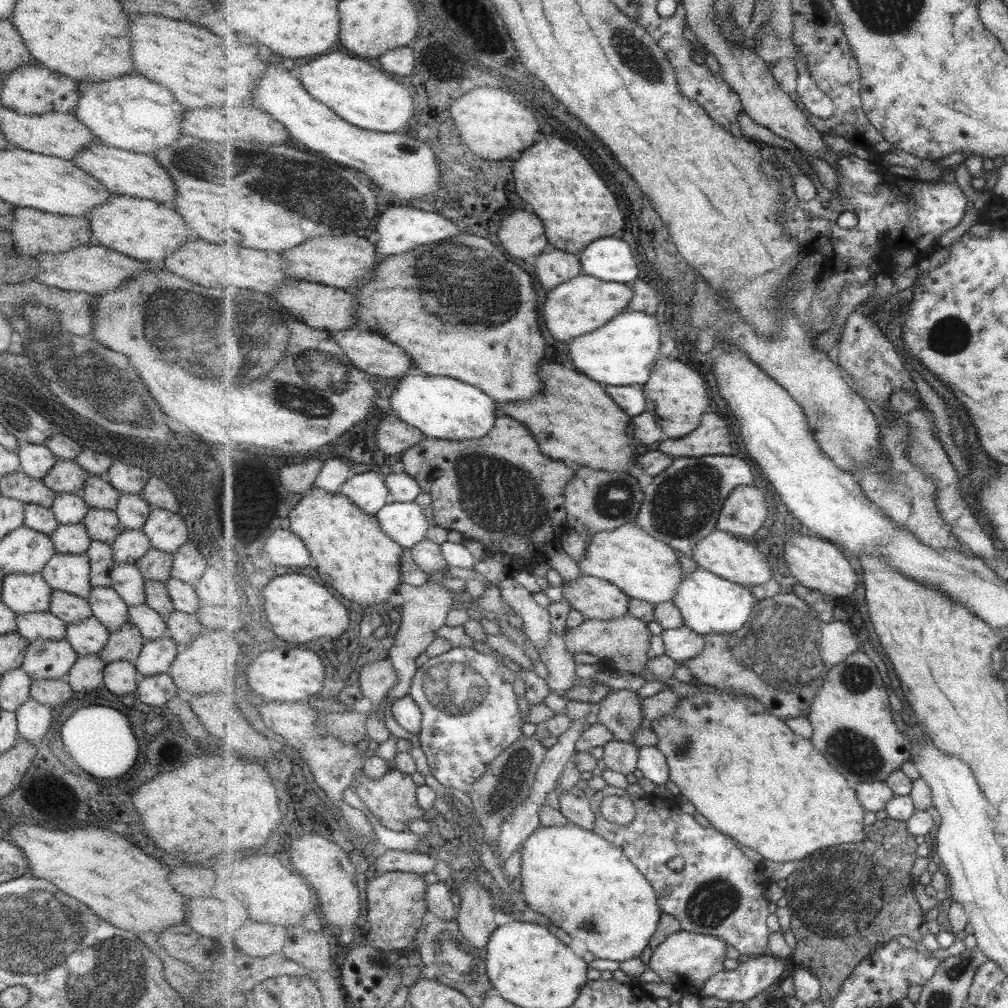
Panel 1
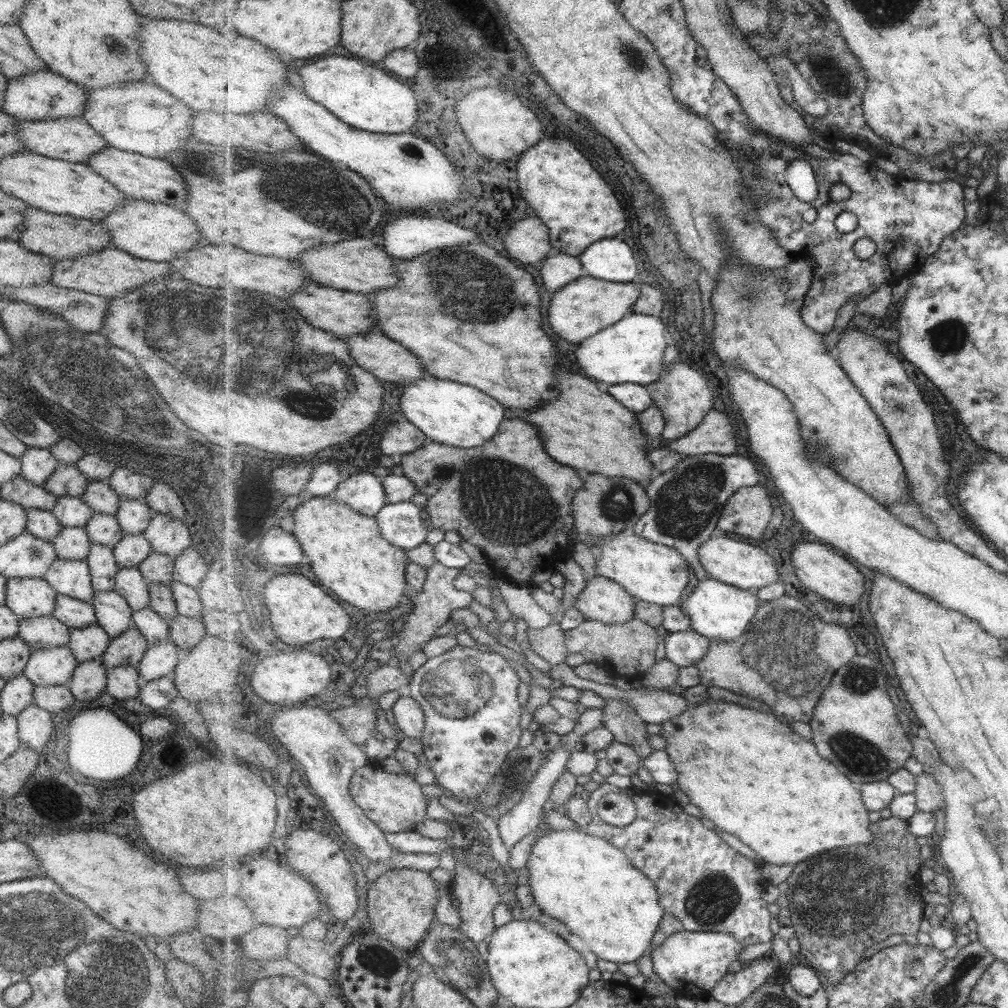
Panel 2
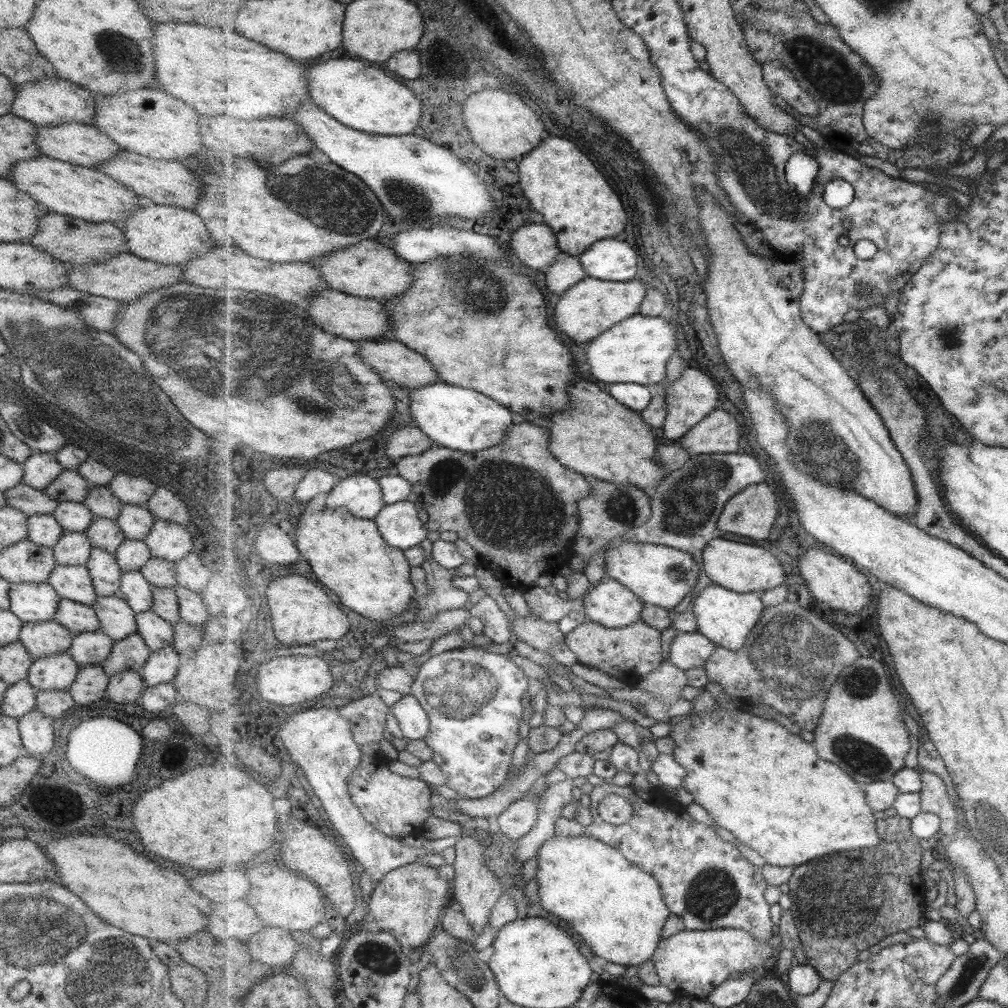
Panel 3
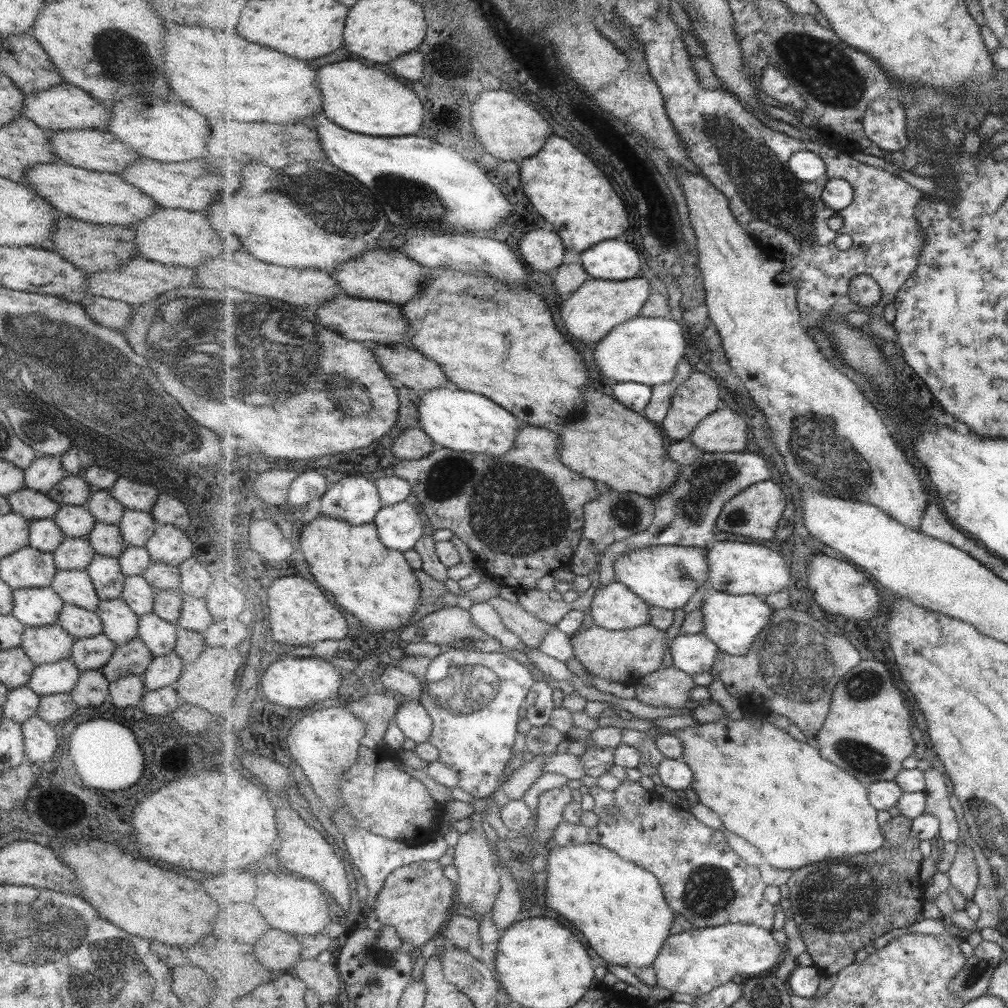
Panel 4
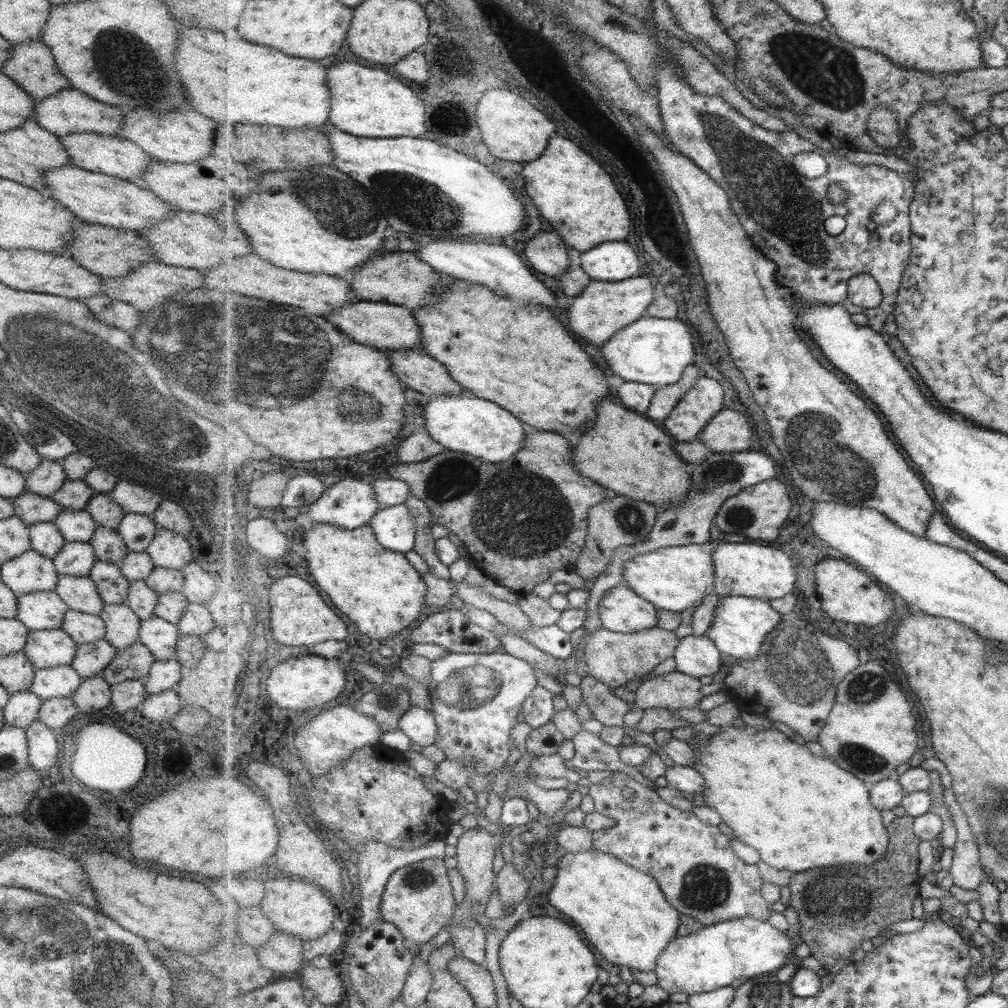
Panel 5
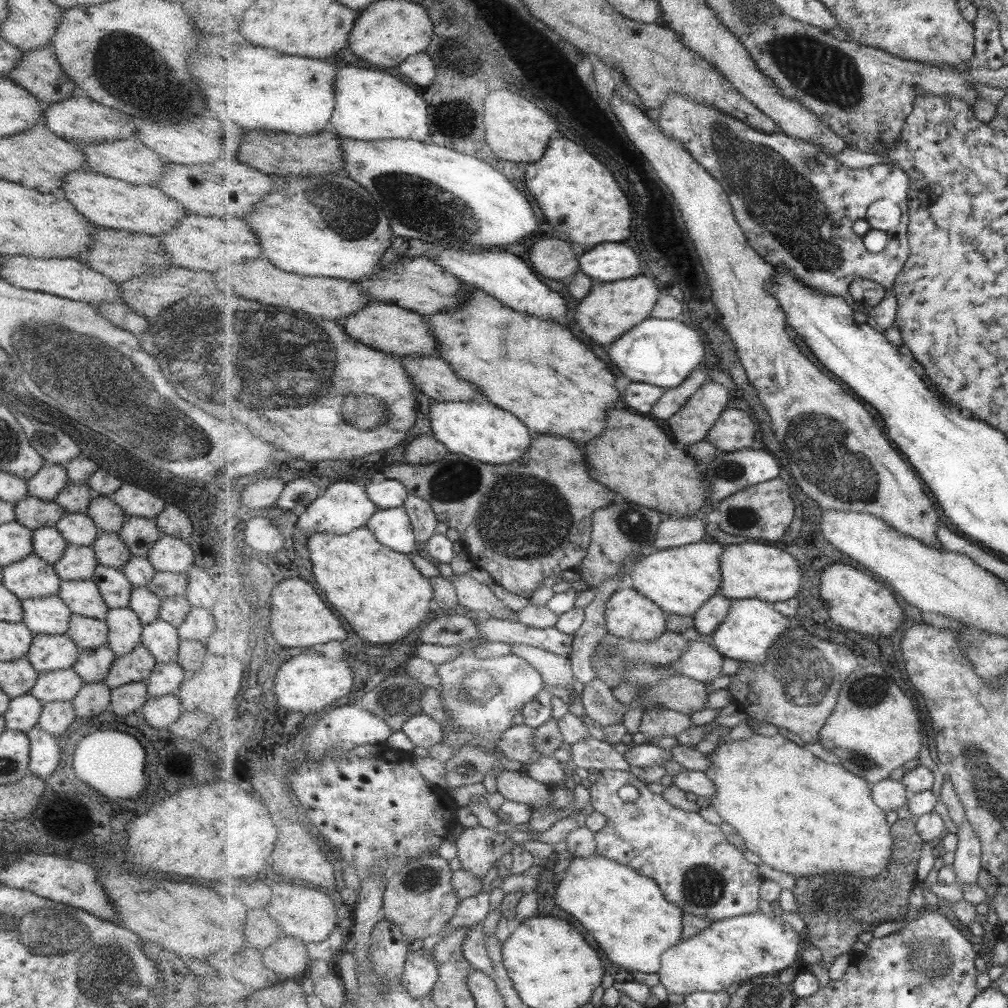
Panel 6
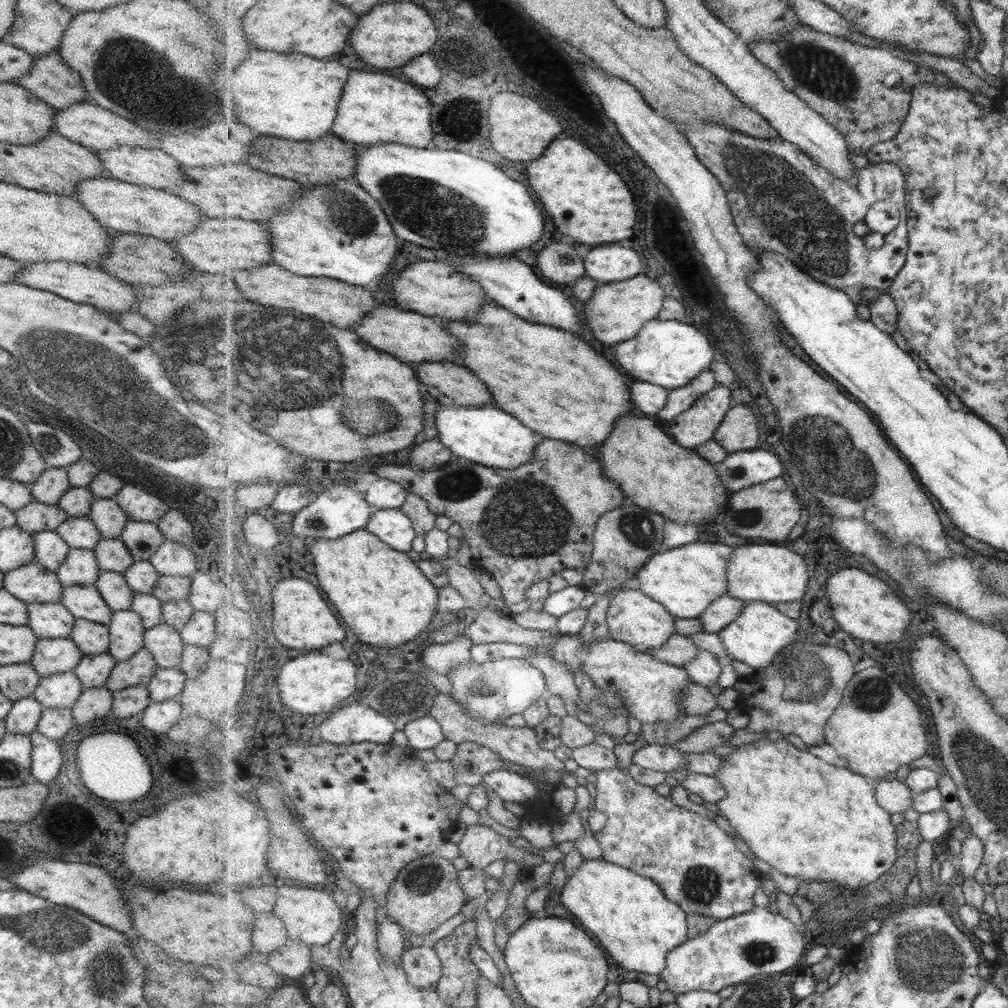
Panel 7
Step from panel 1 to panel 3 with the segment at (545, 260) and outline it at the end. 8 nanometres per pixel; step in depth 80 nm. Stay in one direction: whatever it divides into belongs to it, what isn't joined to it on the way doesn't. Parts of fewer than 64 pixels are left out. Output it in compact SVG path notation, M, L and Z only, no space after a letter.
M567 258L563 262L557 261L553 266L547 267L545 271L551 292L559 294L559 297L563 296L571 286L575 286L587 277L583 265L577 258Z

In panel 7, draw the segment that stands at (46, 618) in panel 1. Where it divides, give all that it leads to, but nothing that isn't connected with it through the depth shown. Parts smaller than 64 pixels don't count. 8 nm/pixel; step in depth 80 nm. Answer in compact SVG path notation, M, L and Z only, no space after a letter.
M69 638L38 639L29 664L43 678L72 671L81 657L82 653Z

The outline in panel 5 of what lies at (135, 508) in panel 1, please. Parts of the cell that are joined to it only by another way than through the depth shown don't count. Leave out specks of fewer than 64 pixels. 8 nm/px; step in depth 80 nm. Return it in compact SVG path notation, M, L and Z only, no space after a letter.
M124 513L117 534L131 552L143 552L153 540L156 524L145 514Z

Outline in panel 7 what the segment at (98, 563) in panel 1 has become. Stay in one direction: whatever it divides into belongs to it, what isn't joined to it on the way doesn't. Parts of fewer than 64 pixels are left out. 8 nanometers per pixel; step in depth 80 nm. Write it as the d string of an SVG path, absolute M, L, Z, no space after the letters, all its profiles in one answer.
M99 570L93 586L112 612L130 609L134 593L129 589L121 573Z

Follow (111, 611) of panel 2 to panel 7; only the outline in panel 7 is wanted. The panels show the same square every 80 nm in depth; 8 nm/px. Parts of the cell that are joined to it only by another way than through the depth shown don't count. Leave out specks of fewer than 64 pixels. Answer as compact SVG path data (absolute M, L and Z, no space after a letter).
M130 609L111 612L111 621L107 627L108 654L116 662L127 660L142 647L144 628L139 616Z

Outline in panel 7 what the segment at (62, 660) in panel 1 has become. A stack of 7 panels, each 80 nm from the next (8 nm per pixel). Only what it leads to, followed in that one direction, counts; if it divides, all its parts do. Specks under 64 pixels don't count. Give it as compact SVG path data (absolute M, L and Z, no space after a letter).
M73 671L61 672L59 674L52 674L51 676L44 676L38 680L35 690L32 691L32 697L42 704L44 709L62 708L71 709L72 704L77 700L84 688L80 680L76 677Z

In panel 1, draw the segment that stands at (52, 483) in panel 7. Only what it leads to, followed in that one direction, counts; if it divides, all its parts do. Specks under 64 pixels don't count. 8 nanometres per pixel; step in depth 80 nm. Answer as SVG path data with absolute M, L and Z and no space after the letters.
M20 443L16 450L20 471L35 480L42 479L58 458L44 444Z

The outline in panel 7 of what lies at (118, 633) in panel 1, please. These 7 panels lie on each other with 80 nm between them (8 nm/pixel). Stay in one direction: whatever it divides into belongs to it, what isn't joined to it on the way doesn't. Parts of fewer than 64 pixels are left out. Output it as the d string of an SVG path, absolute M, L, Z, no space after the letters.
M139 648L133 656L127 660L115 663L107 677L104 687L107 690L115 691L135 686L136 684L146 685L157 669L156 662L145 648Z

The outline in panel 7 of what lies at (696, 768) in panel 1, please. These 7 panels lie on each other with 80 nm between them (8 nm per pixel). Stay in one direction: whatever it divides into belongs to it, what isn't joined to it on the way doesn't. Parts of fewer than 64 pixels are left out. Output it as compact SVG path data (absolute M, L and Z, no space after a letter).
M783 738L777 741L763 739L757 742L743 744L737 747L735 753L723 756L724 767L715 774L727 789L727 798L717 802L720 814L725 817L730 826L737 832L742 840L751 848L752 852L761 861L769 864L771 868L787 876L799 877L804 881L815 882L816 880L826 880L835 882L840 886L846 886L848 890L859 890L867 884L876 883L887 871L894 868L898 860L898 825L891 822L890 812L878 803L876 787L869 778L856 773L847 766L838 767L837 765L827 764L823 760L813 756L813 754L800 750Z

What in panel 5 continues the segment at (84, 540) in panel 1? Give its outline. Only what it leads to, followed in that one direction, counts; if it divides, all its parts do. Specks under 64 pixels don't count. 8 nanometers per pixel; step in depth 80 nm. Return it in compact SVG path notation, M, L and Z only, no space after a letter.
M64 542L52 561L58 575L87 577L96 558L88 542Z

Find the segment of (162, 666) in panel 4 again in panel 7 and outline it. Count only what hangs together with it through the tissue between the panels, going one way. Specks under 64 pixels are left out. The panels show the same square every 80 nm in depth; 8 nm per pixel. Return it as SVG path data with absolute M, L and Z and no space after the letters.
M158 668L146 684L152 702L163 702L177 696L184 687L186 675L179 668Z

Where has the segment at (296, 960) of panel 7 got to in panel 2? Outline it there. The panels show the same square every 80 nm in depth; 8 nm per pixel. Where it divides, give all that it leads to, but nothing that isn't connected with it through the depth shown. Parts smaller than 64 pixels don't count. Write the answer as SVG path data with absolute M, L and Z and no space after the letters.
M259 924L254 930L244 934L239 944L252 961L273 961L286 958L290 951L292 931L282 926Z

